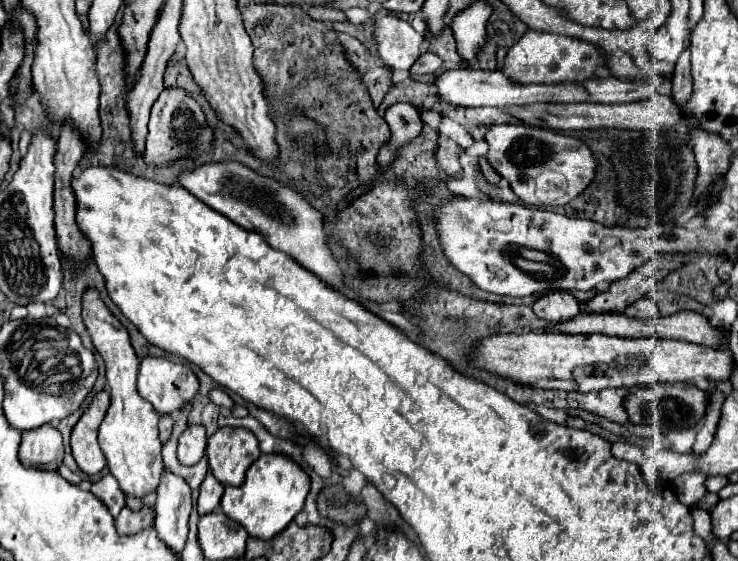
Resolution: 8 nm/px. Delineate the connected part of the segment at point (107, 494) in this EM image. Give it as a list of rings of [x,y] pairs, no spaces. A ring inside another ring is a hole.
[[[112,474],[102,476],[98,482],[92,484],[90,490],[92,490],[92,492],[94,492],[94,494],[108,506],[108,510],[112,512],[114,518],[116,518],[116,516],[120,514],[120,510],[124,508],[124,500],[126,500],[126,496],[124,496],[124,492],[120,490],[118,480],[116,480]]]

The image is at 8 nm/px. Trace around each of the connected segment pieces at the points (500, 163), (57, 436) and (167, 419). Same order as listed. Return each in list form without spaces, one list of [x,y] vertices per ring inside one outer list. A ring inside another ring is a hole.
[[[500,124],[486,132],[484,140],[488,142],[488,162],[490,166],[510,182],[514,194],[528,206],[558,206],[570,202],[576,194],[580,194],[594,178],[596,162],[592,158],[592,152],[576,138],[562,136],[558,132],[546,130],[546,128],[534,128],[526,124]],[[542,174],[560,174],[566,180],[564,194],[554,194],[554,182],[550,188],[544,188],[540,184],[538,188],[538,176]]]
[[[50,424],[22,432],[18,456],[24,466],[56,470],[64,456],[62,434]]]
[[[162,414],[162,416],[160,416],[160,424],[158,424],[158,428],[160,428],[160,440],[162,440],[162,444],[164,444],[164,440],[170,436],[170,432],[172,432],[172,426],[174,426],[174,418],[172,418],[172,414]]]

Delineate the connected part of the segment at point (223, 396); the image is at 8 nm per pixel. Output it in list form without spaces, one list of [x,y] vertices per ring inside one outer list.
[[[212,388],[212,390],[208,392],[208,396],[210,396],[210,400],[212,400],[214,404],[218,404],[218,406],[224,406],[224,408],[232,408],[232,406],[234,406],[232,398],[230,398],[224,390],[220,390],[220,388]]]

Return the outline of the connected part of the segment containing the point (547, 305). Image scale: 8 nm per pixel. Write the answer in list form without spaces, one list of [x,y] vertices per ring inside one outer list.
[[[550,292],[534,302],[534,314],[550,324],[572,320],[580,314],[580,304],[570,292]]]

